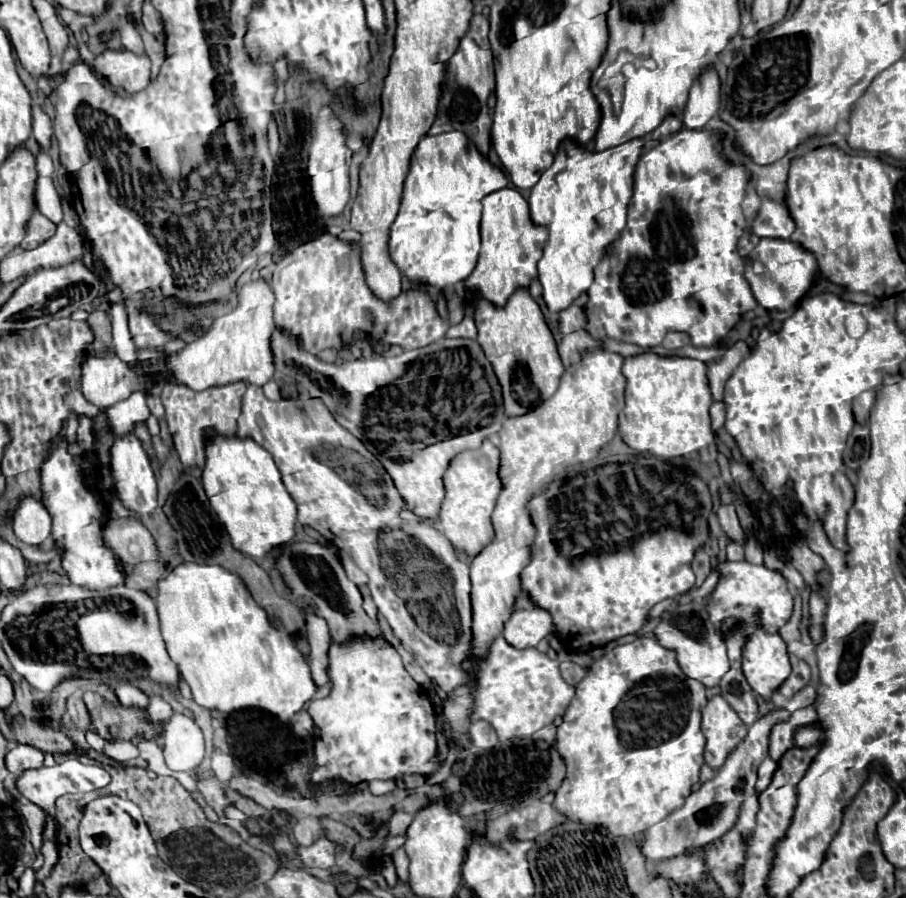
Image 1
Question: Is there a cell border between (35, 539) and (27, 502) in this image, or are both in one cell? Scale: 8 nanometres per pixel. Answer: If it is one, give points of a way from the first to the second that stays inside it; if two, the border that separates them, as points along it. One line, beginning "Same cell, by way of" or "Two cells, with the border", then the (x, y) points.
Same cell, by way of (32, 521)

